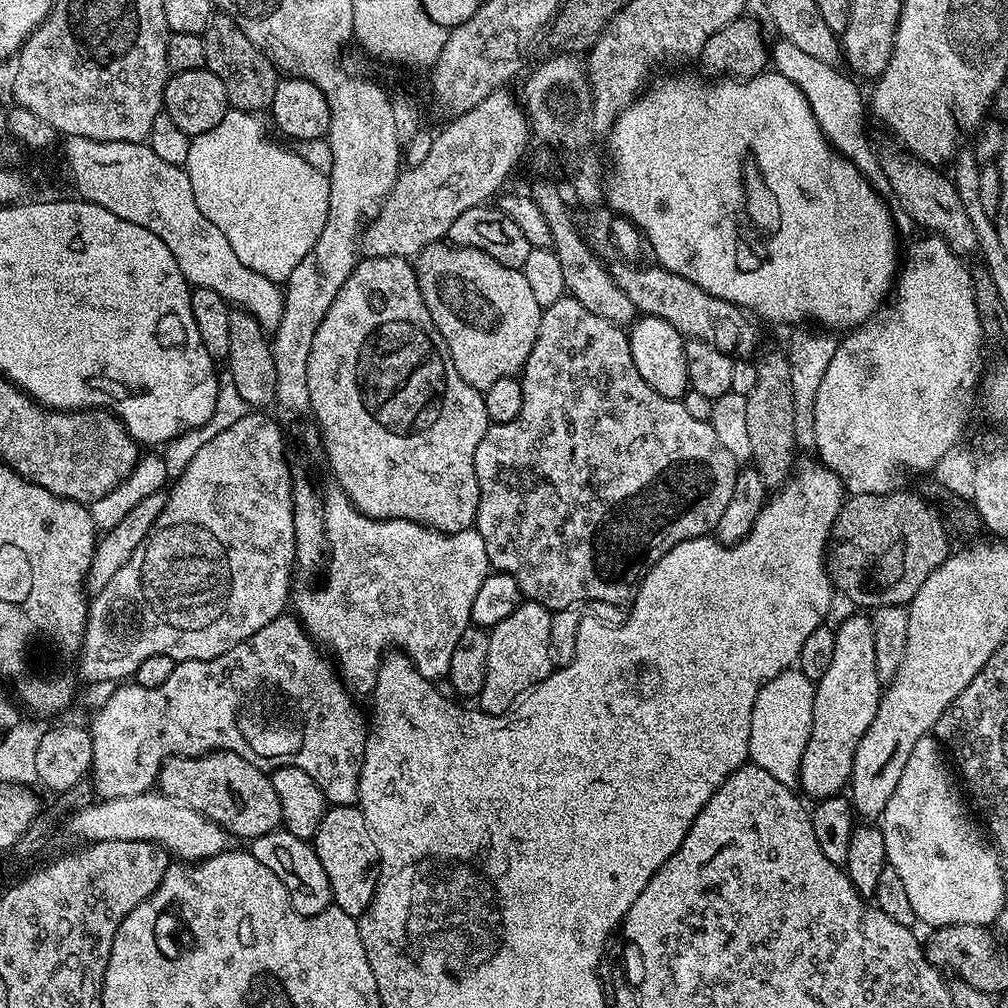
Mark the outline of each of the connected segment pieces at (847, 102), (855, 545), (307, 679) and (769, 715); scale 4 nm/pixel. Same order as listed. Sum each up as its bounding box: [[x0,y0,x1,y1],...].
[[770,37,876,168],[826,491,950,609],[90,614,368,805],[750,666,815,784]]

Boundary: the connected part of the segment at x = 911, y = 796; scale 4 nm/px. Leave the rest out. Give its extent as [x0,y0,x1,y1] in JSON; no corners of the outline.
[882,734,1006,929]

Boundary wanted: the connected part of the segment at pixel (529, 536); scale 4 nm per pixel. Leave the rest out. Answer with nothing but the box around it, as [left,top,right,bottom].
[474,294,738,610]

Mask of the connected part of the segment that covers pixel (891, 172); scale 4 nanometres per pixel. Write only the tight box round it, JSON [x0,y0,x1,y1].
[884,154,978,258]

